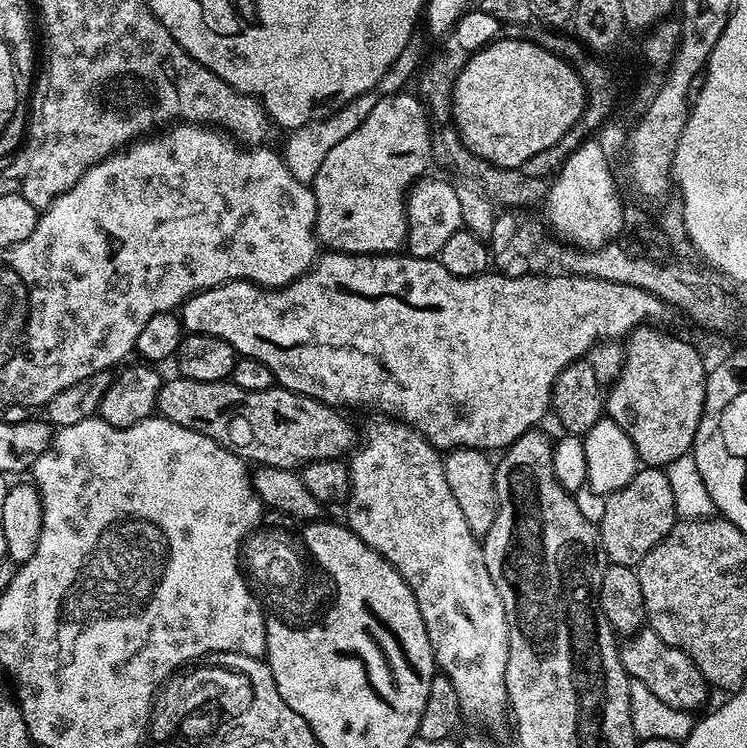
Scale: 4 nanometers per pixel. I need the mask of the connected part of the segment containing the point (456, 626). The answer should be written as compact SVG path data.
M376 418L376 421L365 430L364 445L359 448L360 445L351 453L350 459L347 461L348 477L352 483L346 501L346 507L348 507L347 527L351 528L355 536L362 538L362 542L366 542L366 546L373 548L382 558L386 558L386 562L390 562L390 566L394 566L394 570L398 570L398 574L410 586L410 590L418 602L418 610L422 614L422 622L426 626L426 634L430 638L430 646L436 657L437 669L443 675L448 676L450 682L453 683L455 693L458 694L461 717L465 721L488 720L489 726L496 728L503 722L504 715L507 717L510 712L508 691L506 690L506 662L508 661L506 610L502 606L502 598L498 598L498 590L490 578L490 570L486 570L484 549L481 541L470 530L470 526L466 526L466 517L462 515L462 509L458 507L454 494L450 494L450 485L446 482L444 461L441 453L433 448L419 432L409 428L407 424L402 424L399 420L391 418Z

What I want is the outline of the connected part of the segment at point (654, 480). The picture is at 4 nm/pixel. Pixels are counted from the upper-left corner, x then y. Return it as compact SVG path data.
M641 467L632 481L622 486L622 490L609 494L603 504L604 513L598 519L603 555L611 563L631 569L639 566L642 558L646 558L646 554L650 554L650 550L654 550L678 522L670 478L662 468Z

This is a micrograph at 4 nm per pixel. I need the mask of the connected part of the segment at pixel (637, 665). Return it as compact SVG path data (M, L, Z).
M641 630L631 638L619 645L620 661L625 672L632 680L642 682L642 686L647 686L652 693L666 706L674 706L674 710L695 713L696 708L700 708L708 700L710 685L705 680L704 675L698 670L698 666L682 650L662 642L658 634L650 630Z

